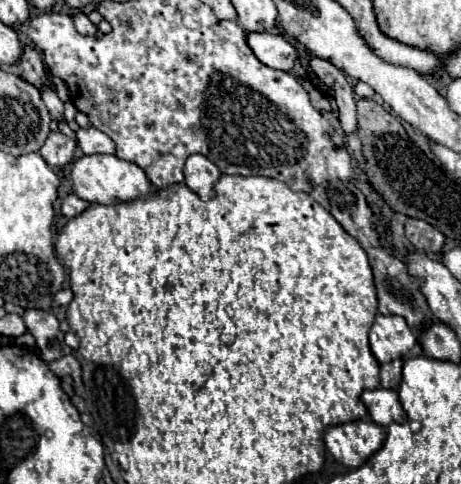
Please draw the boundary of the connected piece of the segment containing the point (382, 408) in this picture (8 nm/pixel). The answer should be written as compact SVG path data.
M386 388L364 390L362 402L368 408L370 418L380 426L388 426L392 422L404 424L408 420L408 418L404 418L404 410L402 410L394 390L386 390Z

